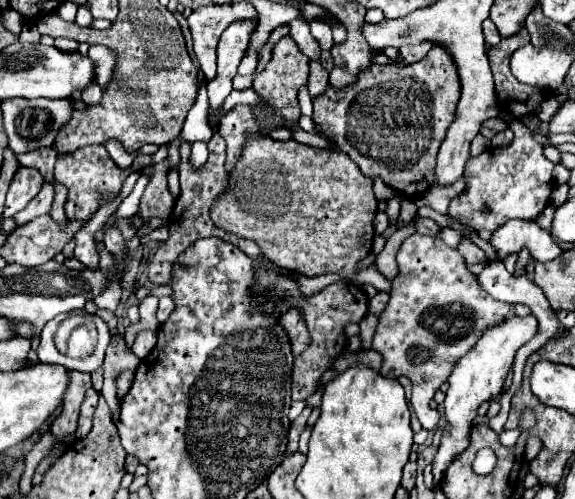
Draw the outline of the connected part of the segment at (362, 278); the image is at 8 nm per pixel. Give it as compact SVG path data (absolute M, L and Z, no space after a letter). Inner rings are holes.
M375 263L371 264L366 270L362 270L356 277L356 282L361 285L371 284L378 291L386 293L391 290L391 282L377 270Z

